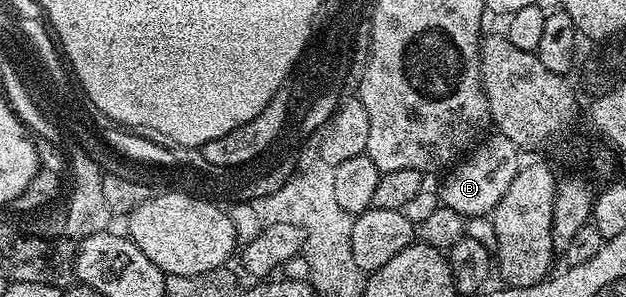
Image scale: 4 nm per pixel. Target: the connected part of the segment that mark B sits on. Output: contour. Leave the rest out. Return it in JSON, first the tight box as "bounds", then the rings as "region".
{"bounds":[437,131,521,218],"region":[[[498,131],[488,134],[486,138],[480,140],[471,150],[470,153],[456,162],[447,172],[449,172],[438,186],[437,192],[440,197],[442,206],[446,209],[457,211],[464,218],[488,216],[496,207],[497,203],[509,189],[509,184],[516,178],[521,168],[520,150],[508,136]]]}

